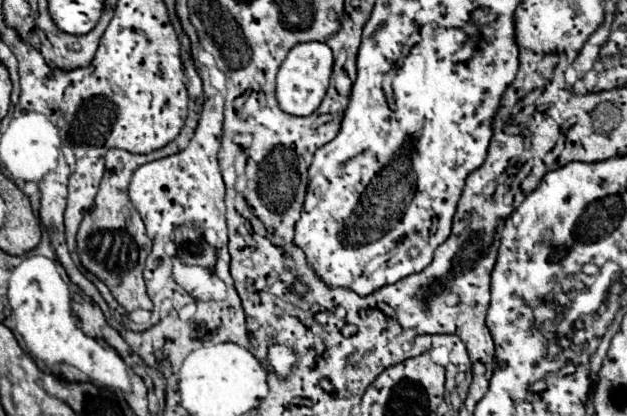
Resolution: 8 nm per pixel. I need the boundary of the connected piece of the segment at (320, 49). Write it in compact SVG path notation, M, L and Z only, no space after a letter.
M299 43L299 45L295 45L289 51L287 59L283 61L283 65L277 73L279 107L285 113L291 113L291 115L297 115L297 117L311 115L319 107L321 99L325 97L333 63L334 57L331 55L331 49L327 47L327 43Z

